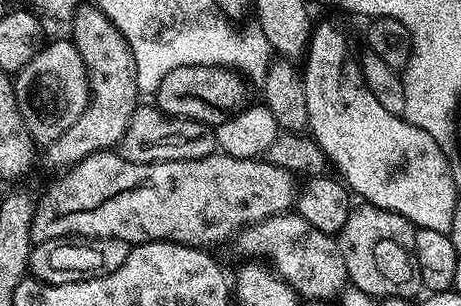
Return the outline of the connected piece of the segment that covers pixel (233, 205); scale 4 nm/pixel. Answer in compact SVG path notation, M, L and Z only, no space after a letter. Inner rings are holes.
M107 150L87 157L64 175L36 204L31 236L34 244L64 235L87 235L95 239L122 239L131 245L168 241L209 249L212 243L221 243L255 223L292 212L299 196L299 179L294 172L279 169L264 158L236 159L220 153L191 161L132 163L120 153Z

